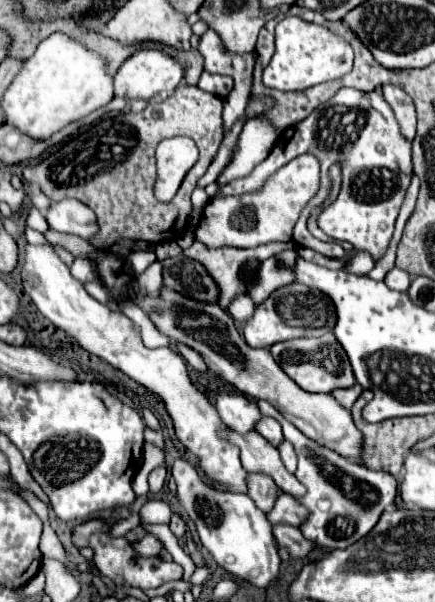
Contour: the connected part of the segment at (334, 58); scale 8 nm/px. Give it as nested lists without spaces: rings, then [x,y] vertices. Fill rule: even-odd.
[[[285,16],[277,24],[275,44],[275,56],[263,70],[263,84],[267,88],[299,92],[327,80],[337,80],[345,76],[353,66],[353,50],[351,46],[347,46],[347,42],[343,42],[343,38],[339,38],[325,26],[317,26],[295,16]]]

